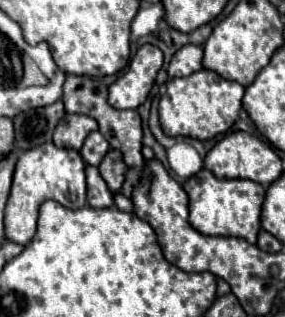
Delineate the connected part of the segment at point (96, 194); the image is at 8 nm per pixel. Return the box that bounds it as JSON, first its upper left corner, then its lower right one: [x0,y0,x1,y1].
[85,165,113,207]

